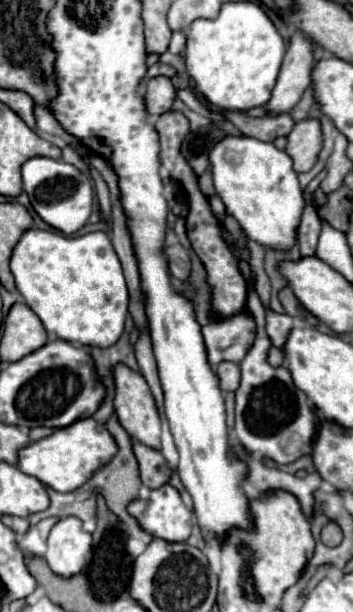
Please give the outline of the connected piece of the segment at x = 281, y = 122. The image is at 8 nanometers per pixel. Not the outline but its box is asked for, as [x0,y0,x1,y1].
[222,111,296,141]

